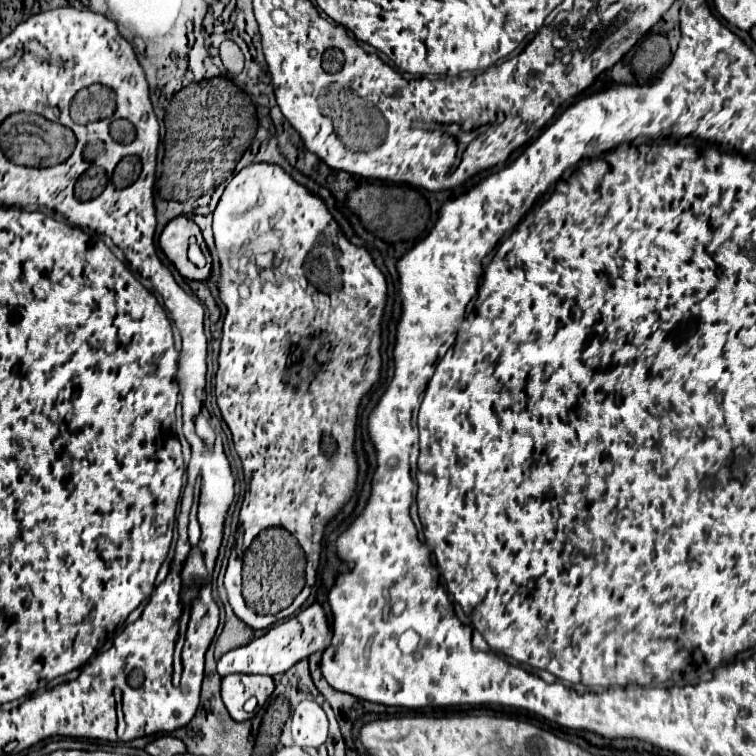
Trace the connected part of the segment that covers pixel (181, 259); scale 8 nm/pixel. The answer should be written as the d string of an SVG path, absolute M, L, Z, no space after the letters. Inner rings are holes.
M180 215L180 217L174 217L172 221L166 223L162 235L160 235L160 247L162 251L166 253L166 257L176 265L176 269L180 271L182 277L186 279L196 279L196 281L202 281L206 279L210 273L210 253L206 249L206 243L202 239L202 233L198 229L198 225L194 221L190 221L188 217ZM196 239L204 259L206 259L206 265L204 267L196 267L190 259L188 259L188 249L190 249L190 241Z

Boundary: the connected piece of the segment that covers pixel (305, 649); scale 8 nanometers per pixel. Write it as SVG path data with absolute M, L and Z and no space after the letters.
M320 603L310 605L308 609L296 613L294 617L286 619L284 623L272 627L266 635L252 639L248 645L228 651L218 661L218 673L222 677L232 673L258 673L258 675L278 675L286 673L290 667L294 667L298 661L308 659L310 655L324 651L328 647L328 641L332 639L332 625L328 623L328 617Z

